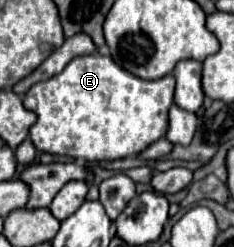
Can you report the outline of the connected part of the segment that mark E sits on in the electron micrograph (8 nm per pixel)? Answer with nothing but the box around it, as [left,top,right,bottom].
[23,53,175,161]

